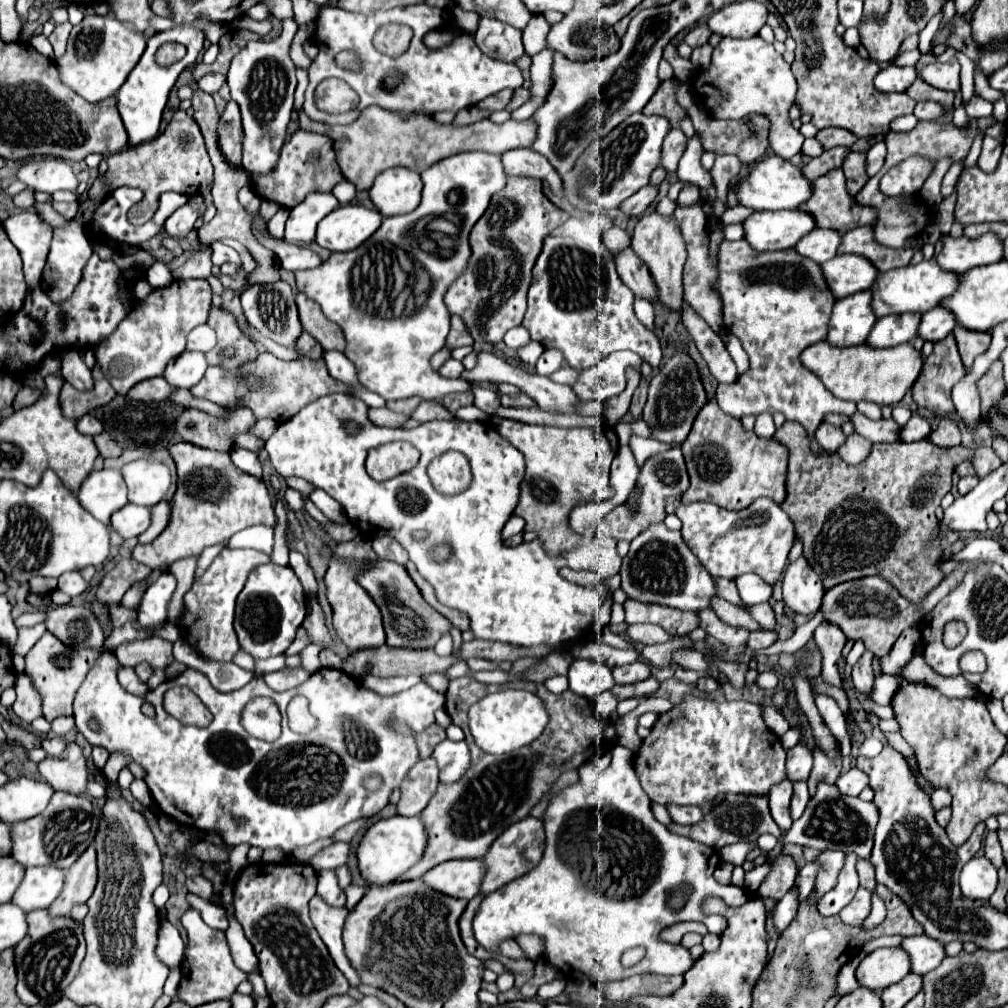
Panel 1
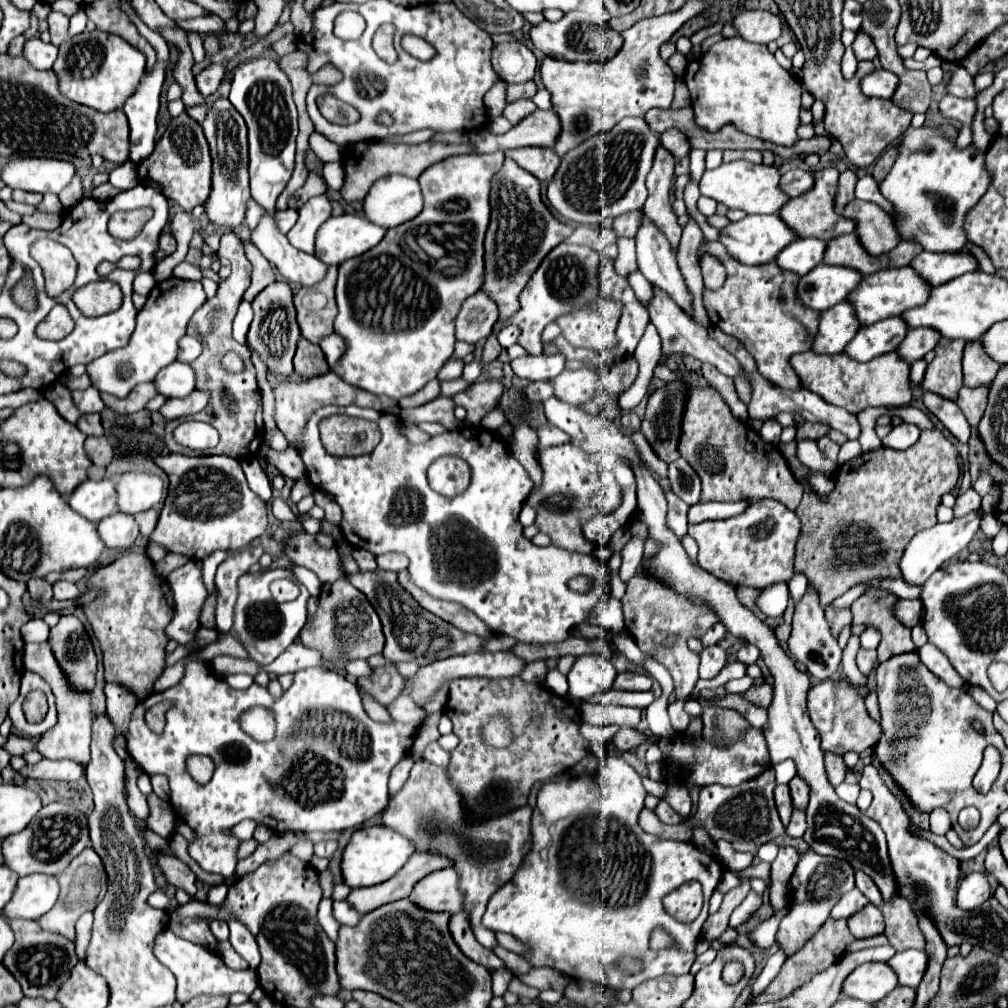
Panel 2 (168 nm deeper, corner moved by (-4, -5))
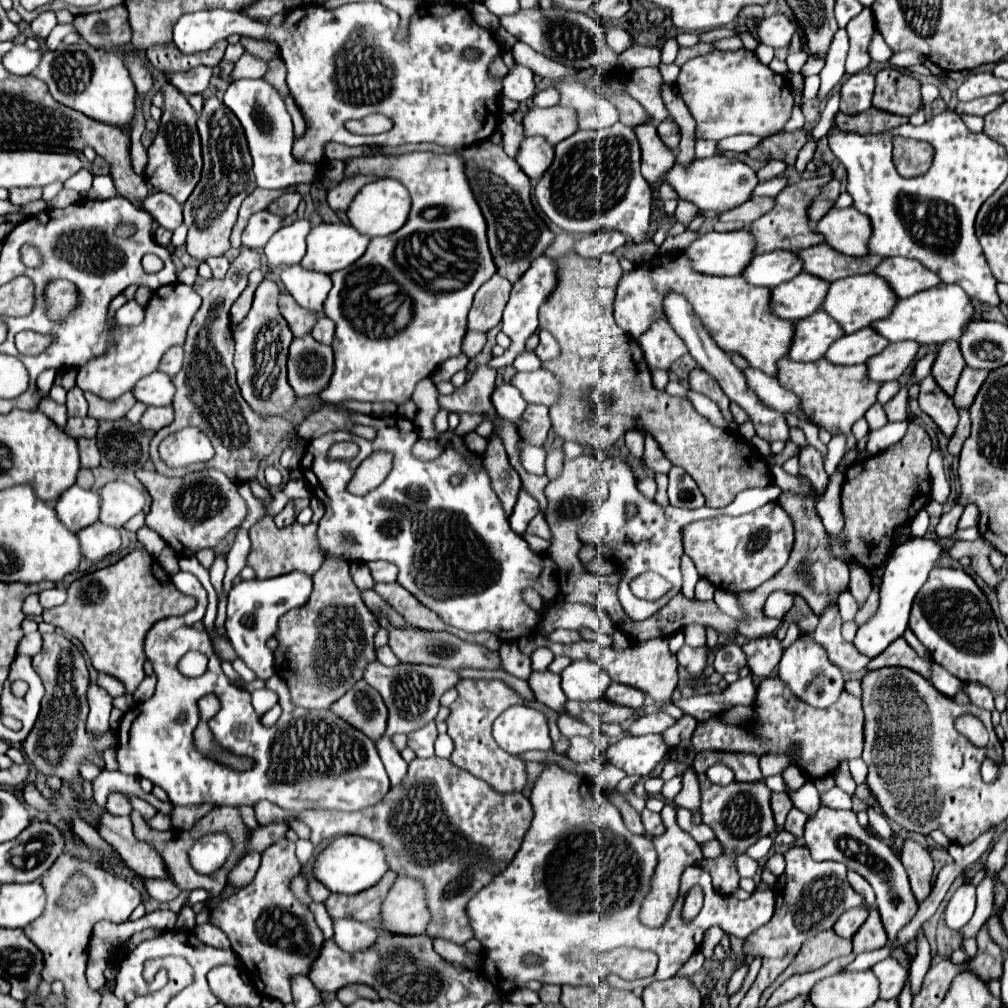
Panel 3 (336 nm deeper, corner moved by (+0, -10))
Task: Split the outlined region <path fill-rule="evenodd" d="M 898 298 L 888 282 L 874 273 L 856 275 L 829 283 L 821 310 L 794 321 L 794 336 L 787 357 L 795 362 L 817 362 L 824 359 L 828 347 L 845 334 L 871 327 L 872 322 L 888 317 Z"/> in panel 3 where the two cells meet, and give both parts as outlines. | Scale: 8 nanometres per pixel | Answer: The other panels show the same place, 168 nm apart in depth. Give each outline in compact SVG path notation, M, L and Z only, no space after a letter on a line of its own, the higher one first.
M874 273L856 275L829 283L824 297L823 312L829 314L845 334L853 334L861 328L871 327L872 322L888 317L898 298L893 294L888 282Z
M823 310L794 321L794 336L787 357L795 362L817 362L824 359L828 347L844 336L837 322Z

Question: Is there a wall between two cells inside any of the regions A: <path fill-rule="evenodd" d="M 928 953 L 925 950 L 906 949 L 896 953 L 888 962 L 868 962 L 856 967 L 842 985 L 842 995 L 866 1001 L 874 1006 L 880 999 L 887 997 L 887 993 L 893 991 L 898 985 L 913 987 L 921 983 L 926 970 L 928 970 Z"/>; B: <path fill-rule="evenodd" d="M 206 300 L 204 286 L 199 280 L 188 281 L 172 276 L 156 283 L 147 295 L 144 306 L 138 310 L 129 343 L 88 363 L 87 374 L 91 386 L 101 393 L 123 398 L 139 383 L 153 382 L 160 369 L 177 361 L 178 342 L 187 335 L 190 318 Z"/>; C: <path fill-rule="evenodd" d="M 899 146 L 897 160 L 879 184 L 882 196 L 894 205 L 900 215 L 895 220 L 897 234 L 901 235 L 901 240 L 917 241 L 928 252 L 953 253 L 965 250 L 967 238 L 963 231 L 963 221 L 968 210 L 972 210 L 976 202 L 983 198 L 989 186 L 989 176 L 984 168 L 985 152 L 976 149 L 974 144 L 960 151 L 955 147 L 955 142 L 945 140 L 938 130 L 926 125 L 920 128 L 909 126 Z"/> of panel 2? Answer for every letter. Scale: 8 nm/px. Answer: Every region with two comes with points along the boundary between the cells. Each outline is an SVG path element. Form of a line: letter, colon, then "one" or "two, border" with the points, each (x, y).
A: two, border (888, 962), (887, 964), (895, 973), (899, 984)
B: one
C: one

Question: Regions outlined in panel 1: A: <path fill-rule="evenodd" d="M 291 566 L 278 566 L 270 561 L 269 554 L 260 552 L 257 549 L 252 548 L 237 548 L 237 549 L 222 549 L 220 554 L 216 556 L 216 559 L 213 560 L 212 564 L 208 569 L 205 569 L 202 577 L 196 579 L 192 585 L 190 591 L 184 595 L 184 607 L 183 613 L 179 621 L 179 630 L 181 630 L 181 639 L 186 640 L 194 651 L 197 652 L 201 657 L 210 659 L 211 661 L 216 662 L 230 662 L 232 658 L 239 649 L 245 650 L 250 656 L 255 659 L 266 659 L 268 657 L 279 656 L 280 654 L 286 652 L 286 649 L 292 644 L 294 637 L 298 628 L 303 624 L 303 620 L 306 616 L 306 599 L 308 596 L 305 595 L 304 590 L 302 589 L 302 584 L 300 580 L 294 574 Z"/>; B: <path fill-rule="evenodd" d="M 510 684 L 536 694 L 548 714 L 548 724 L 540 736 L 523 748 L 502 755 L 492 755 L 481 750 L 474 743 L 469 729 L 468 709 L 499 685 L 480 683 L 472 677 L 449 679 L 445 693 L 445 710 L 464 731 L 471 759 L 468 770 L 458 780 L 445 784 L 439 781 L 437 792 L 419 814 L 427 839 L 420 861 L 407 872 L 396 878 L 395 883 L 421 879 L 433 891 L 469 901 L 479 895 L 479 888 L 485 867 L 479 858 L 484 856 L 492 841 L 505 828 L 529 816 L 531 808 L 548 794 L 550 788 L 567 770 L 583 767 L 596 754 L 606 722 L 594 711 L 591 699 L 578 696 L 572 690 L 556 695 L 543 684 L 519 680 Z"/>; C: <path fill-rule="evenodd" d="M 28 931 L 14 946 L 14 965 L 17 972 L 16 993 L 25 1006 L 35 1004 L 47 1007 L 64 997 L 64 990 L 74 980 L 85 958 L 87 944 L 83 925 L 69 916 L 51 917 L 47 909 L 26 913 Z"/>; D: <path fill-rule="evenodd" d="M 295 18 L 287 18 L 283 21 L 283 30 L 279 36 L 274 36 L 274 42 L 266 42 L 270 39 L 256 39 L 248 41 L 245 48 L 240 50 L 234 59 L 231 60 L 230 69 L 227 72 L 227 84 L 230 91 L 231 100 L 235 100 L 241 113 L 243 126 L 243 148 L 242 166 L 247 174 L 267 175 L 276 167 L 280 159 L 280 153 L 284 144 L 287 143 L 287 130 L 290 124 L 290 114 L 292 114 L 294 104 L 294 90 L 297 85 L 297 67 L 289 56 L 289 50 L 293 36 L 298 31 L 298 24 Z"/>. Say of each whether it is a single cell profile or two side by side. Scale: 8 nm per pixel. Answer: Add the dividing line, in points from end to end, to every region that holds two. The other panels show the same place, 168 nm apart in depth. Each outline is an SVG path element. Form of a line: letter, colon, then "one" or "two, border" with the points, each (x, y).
A: two, border (269, 561), (257, 565), (246, 576), (245, 584), (235, 599), (232, 624), (240, 648)
B: two, border (478, 859), (457, 858), (438, 863), (421, 879)
C: one
D: one

